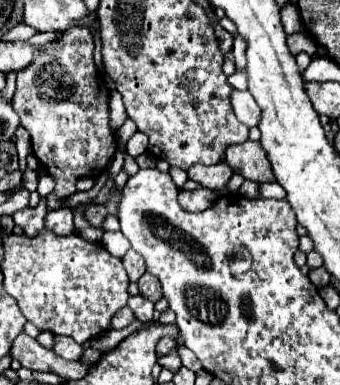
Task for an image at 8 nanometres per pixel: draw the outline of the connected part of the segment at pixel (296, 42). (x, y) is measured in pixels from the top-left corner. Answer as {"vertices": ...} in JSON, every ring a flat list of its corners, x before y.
{"vertices":[[297,32,293,36,287,38,287,46,291,50,293,56,297,56,299,52,307,52,307,54,315,54,315,44,303,34,303,32]]}

